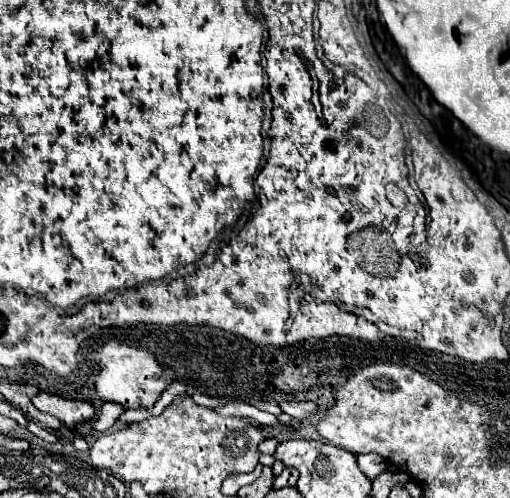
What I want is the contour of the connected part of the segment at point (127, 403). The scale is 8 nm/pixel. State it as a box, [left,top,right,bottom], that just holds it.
[95,341,175,409]

